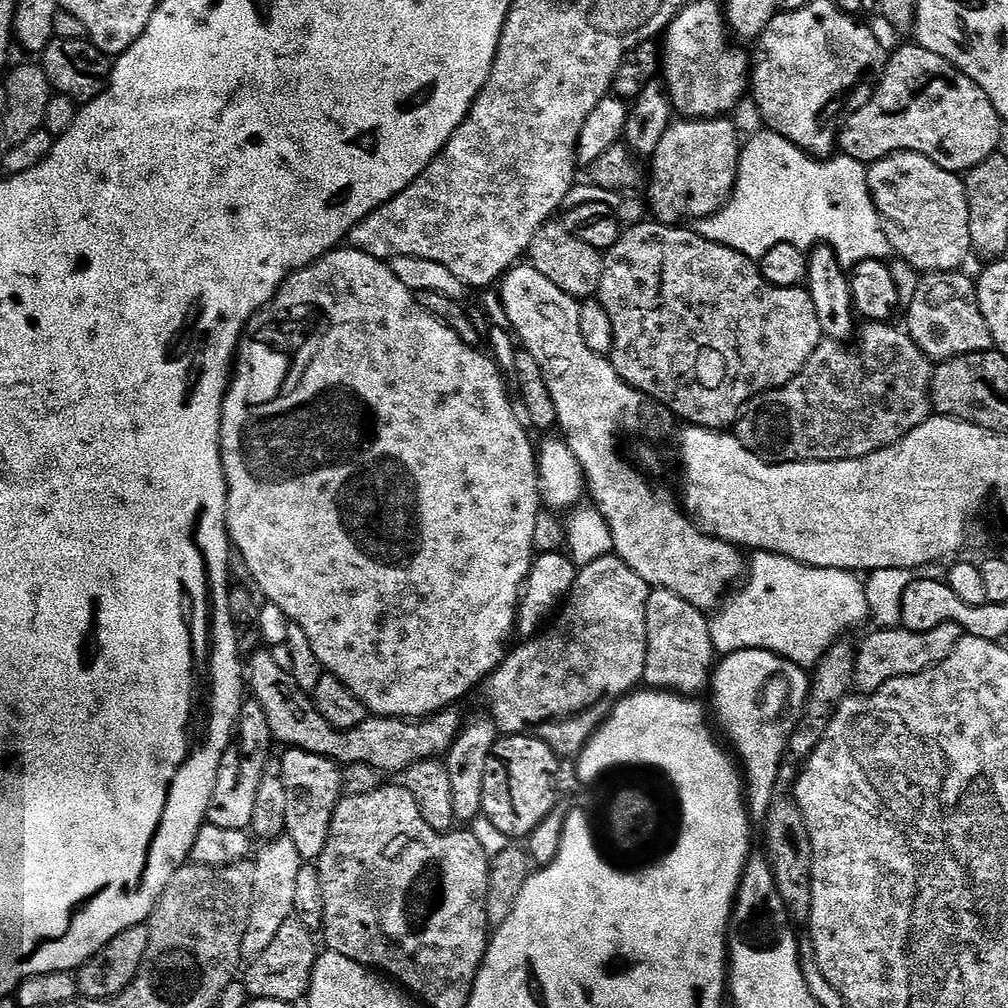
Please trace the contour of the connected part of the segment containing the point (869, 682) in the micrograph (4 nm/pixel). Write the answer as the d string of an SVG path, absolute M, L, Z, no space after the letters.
M957 624L934 626L934 630L910 632L907 630L872 630L856 648L854 666L855 691L860 694L877 692L886 682L903 676L925 672L938 662L950 658L954 646L958 646L962 630Z

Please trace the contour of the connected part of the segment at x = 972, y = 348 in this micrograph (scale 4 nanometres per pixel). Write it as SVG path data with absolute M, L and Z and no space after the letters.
M964 270L927 273L919 281L913 300L906 305L907 334L934 362L993 351L990 326L986 326L978 306L975 279L966 273Z

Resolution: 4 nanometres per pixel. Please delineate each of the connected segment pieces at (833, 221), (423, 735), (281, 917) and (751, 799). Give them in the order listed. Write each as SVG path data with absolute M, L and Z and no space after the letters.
M761 130L752 137L747 137L740 150L740 165L736 188L728 199L728 205L718 210L705 220L695 221L694 231L710 242L730 246L755 261L760 261L766 250L774 250L779 244L798 246L811 250L818 244L829 244L846 270L867 260L887 261L894 249L890 243L889 233L884 232L882 217L872 201L872 191L868 189L868 168L854 158L843 154L833 155L828 159L809 156L794 142L782 138L782 134Z
M257 650L246 660L246 684L251 695L259 702L270 722L273 741L288 748L306 750L322 758L330 758L343 766L354 762L366 762L385 774L402 774L414 762L447 757L454 746L465 717L460 717L460 708L444 708L427 718L401 718L399 716L369 715L362 726L354 726L345 732L330 726L322 714L318 714L311 695L298 686L291 672L282 670L274 662L271 651Z
M285 834L278 840L267 841L263 847L254 856L254 906L250 910L250 922L242 938L242 957L248 962L255 960L262 950L266 950L266 946L270 946L270 942L274 942L278 930L282 930L282 922L293 919L296 910L294 894L302 861L294 842Z
M738 650L734 654L723 657L715 665L710 681L710 693L712 692L711 711L714 713L715 723L720 723L719 731L724 731L723 739L730 745L742 775L746 781L746 803L749 813L753 817L763 818L770 806L770 798L774 794L774 786L778 778L780 765L784 763L784 757L788 750L788 743L794 734L796 724L804 713L804 703L808 697L809 673L784 660L778 654L766 650Z

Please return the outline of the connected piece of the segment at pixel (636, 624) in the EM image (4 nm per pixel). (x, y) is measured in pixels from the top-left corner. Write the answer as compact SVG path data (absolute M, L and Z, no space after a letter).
M615 554L590 562L586 574L588 576L577 575L572 592L559 613L560 621L558 616L547 630L520 642L524 644L517 643L482 685L487 711L496 723L497 733L533 736L546 742L561 758L579 757L588 739L600 729L618 701L641 687L646 670L646 602L650 585Z

